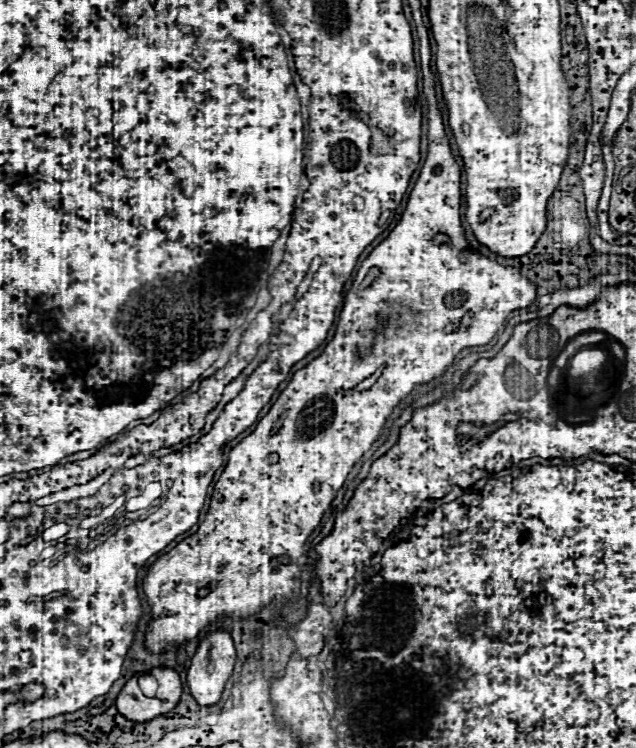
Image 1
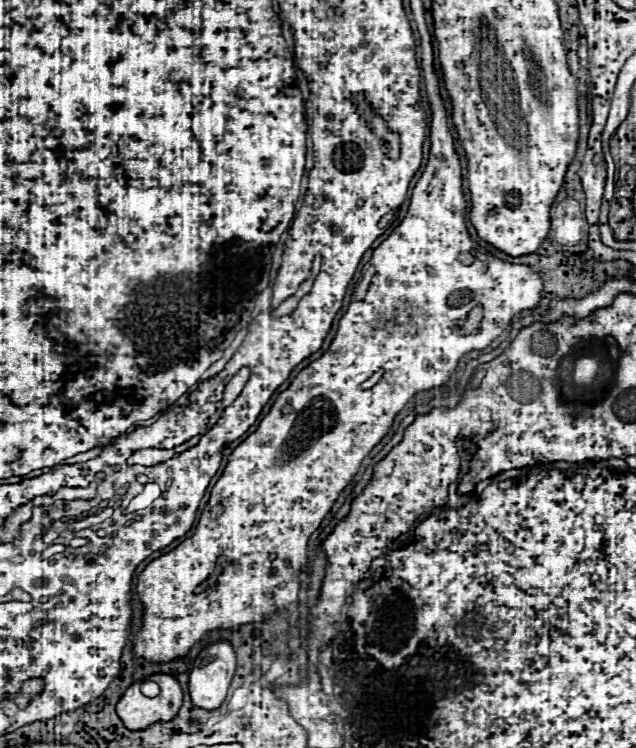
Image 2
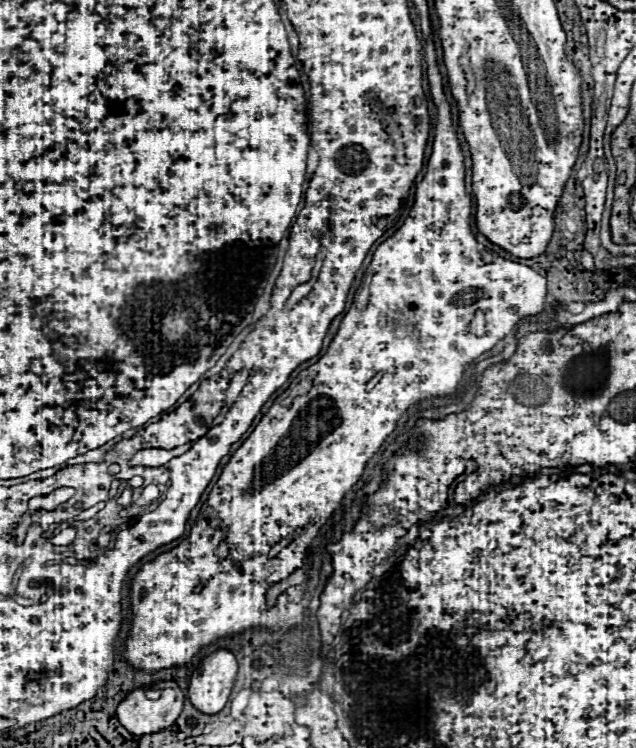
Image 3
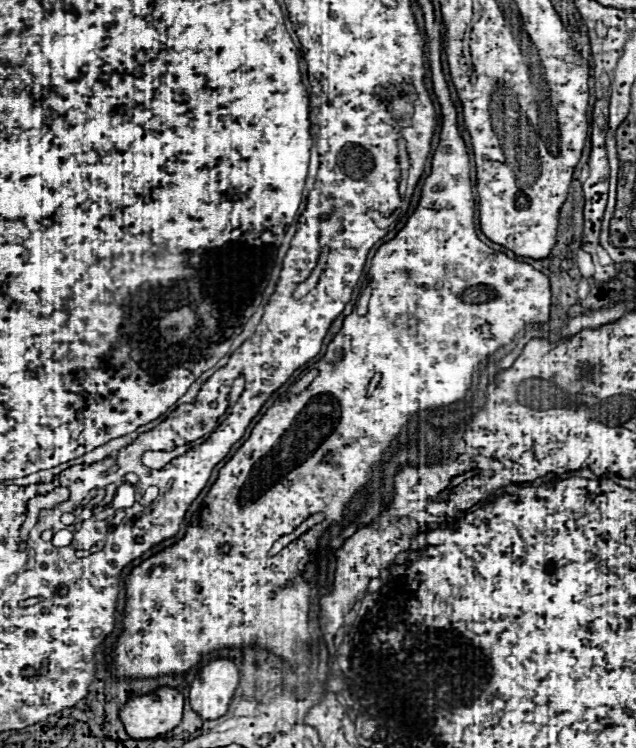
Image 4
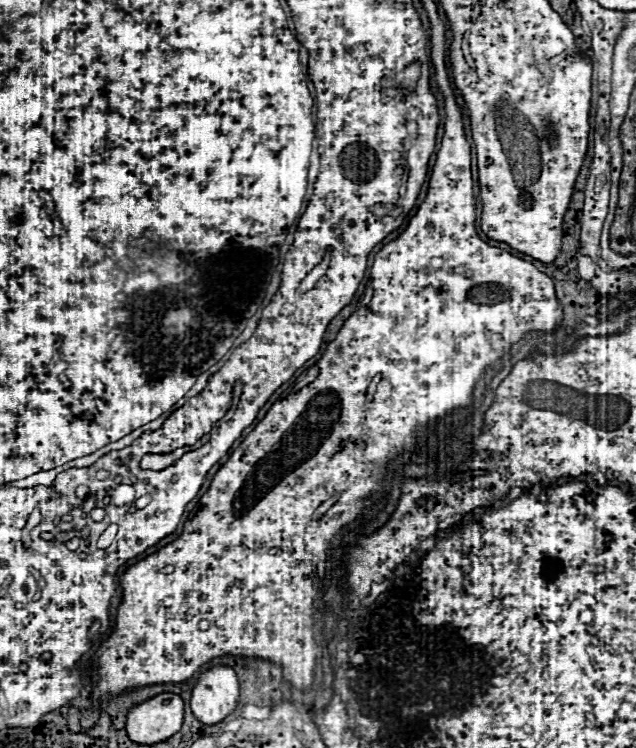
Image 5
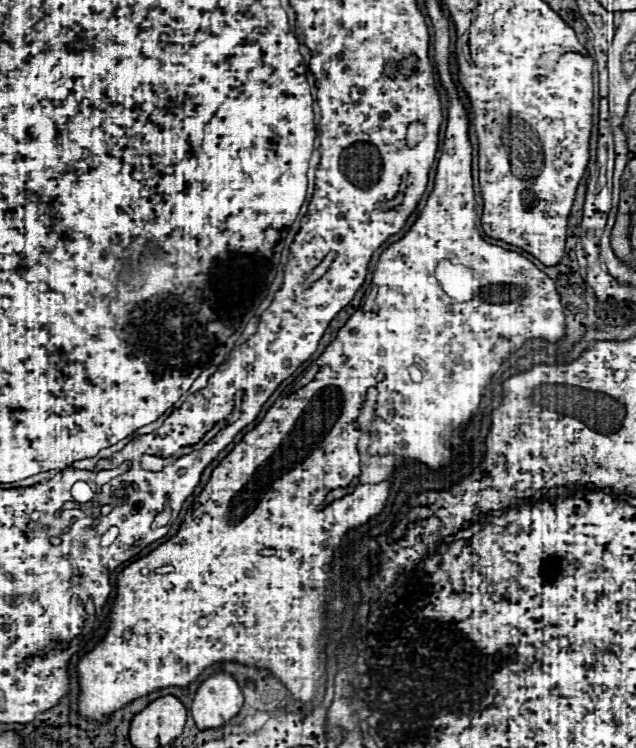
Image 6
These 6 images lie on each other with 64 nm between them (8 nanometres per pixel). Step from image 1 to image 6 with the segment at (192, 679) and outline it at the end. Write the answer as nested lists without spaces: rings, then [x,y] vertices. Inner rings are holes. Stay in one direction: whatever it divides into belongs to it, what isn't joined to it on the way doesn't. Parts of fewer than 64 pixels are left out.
[[[216,672],[198,686],[192,702],[192,716],[200,730],[220,728],[240,712],[242,702],[244,698],[234,676]]]

